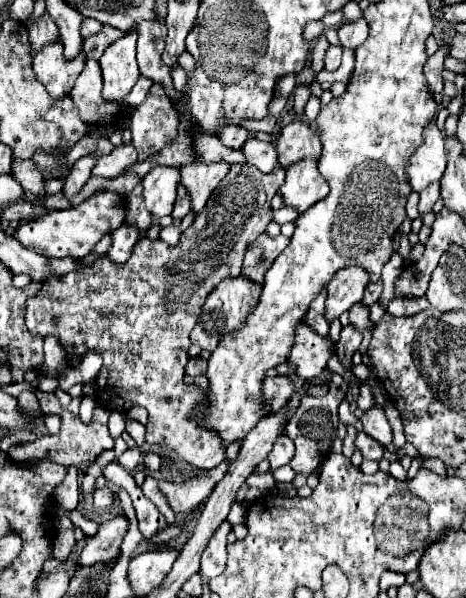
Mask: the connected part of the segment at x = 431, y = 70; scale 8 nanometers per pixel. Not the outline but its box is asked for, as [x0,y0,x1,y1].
[423,45,449,93]

